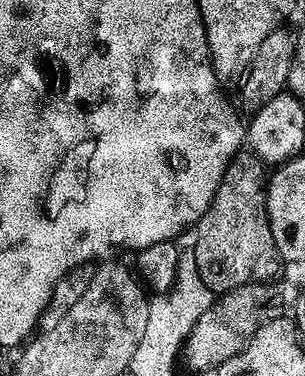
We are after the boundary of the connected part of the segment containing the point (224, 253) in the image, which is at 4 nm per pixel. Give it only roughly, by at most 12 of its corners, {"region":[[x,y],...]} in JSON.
{"region":[[228,161],[194,227],[213,295],[270,282],[266,163]]}

